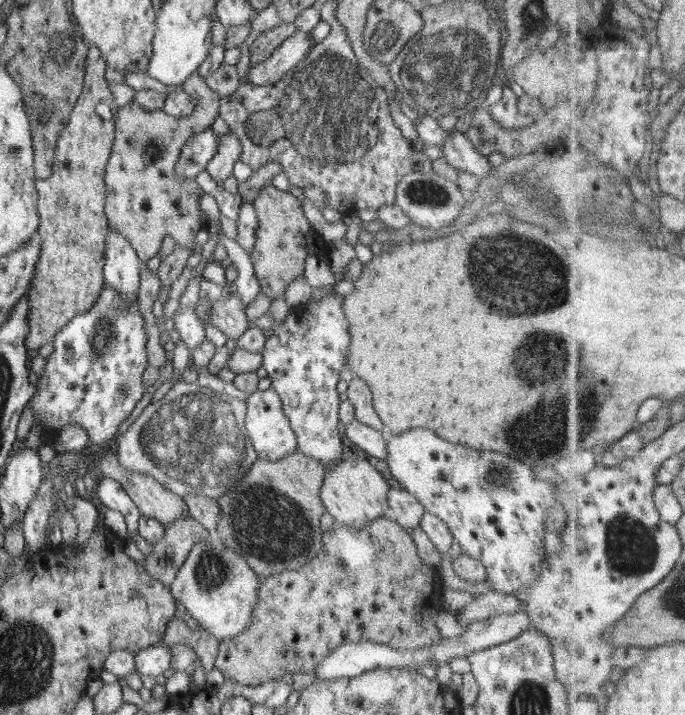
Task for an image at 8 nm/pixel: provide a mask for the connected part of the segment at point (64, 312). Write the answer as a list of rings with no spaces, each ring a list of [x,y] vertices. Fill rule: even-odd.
[[[91,45],[87,52],[85,82],[82,94],[78,97],[72,109],[68,123],[54,148],[53,174],[46,179],[35,179],[34,186],[38,192],[38,225],[37,235],[41,241],[41,255],[36,263],[32,285],[28,291],[28,324],[30,333],[26,337],[26,349],[33,354],[41,345],[49,344],[54,340],[54,335],[64,325],[70,323],[74,315],[86,312],[92,307],[92,303],[98,299],[98,293],[104,287],[104,247],[106,247],[106,231],[108,220],[104,212],[106,204],[106,186],[104,177],[106,163],[113,149],[114,135],[116,134],[117,120],[114,116],[105,120],[96,112],[98,104],[110,104],[114,102],[109,83],[104,77],[107,64],[97,46]]]

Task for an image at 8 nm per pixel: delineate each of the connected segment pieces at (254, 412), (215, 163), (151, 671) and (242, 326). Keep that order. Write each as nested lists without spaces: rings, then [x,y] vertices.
[[[272,388],[264,390],[264,392],[257,390],[251,392],[252,394],[250,394],[251,396],[246,403],[243,428],[247,432],[251,445],[257,452],[257,457],[275,461],[298,450],[296,435],[282,409],[282,401],[280,401],[278,394]]]
[[[232,131],[224,135],[218,135],[218,147],[214,157],[208,161],[206,170],[212,179],[218,184],[224,184],[224,180],[232,174],[234,163],[241,159],[242,144],[238,136]]]
[[[162,642],[144,647],[135,653],[134,670],[138,676],[160,676],[170,668],[170,647],[162,646]]]
[[[232,291],[228,299],[218,299],[212,303],[210,322],[230,340],[240,338],[250,328],[238,291]]]

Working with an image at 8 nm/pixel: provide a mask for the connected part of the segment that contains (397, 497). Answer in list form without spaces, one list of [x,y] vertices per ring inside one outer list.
[[[390,489],[387,495],[387,504],[391,509],[389,515],[407,531],[418,527],[426,512],[415,497],[403,489]]]

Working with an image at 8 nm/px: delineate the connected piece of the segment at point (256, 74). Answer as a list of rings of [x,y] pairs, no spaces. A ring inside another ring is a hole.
[[[297,30],[276,49],[268,59],[252,64],[246,72],[246,83],[254,86],[274,84],[280,80],[292,67],[300,63],[314,46],[310,34]]]

